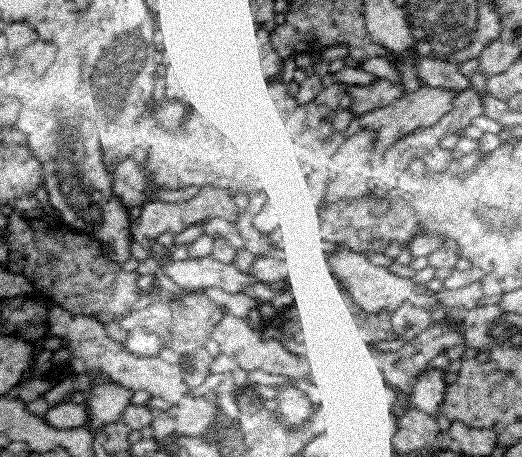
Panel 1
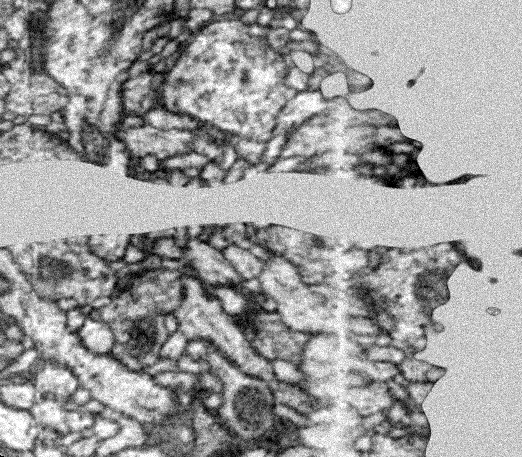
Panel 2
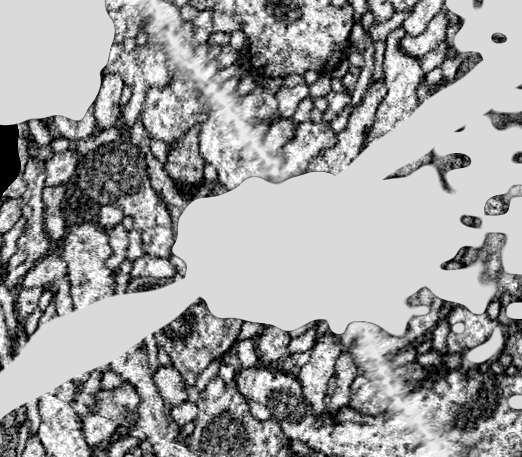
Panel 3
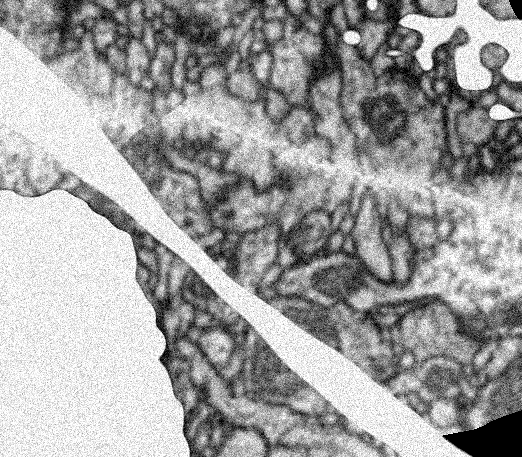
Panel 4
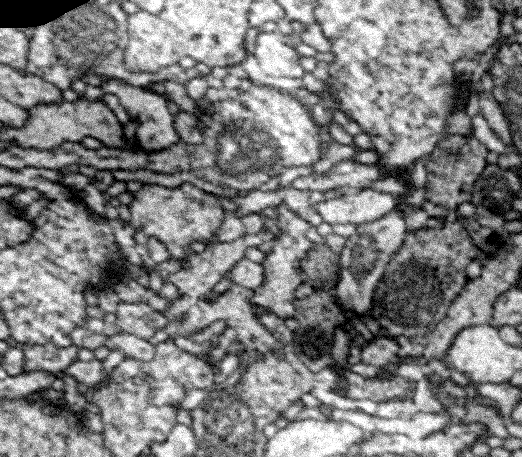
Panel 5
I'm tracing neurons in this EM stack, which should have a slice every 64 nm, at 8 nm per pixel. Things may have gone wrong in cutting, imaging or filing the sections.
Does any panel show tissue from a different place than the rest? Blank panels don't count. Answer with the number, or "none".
none

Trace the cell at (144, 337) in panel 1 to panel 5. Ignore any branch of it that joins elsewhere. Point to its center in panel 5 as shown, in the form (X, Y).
(378, 353)

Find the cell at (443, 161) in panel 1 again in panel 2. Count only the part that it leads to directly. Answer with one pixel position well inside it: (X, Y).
(377, 157)

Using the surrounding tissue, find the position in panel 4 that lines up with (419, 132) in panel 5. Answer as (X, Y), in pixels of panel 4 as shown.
(468, 285)

